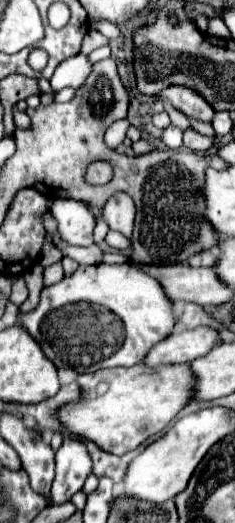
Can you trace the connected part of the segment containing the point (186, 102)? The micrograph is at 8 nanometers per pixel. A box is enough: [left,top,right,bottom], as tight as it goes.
[157,86,215,122]

